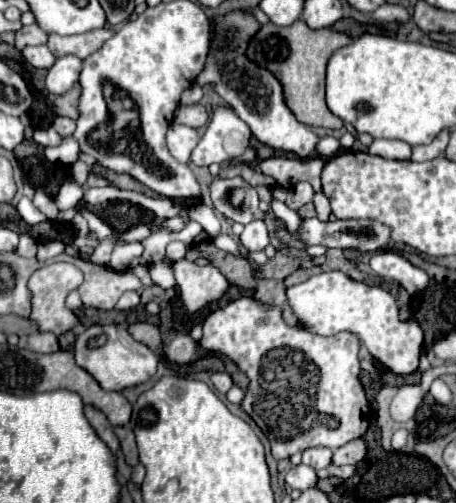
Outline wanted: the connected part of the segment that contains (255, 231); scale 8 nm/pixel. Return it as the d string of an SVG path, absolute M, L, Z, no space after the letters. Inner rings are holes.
M251 222L251 224L247 224L239 238L241 238L241 244L249 252L261 252L261 250L265 250L269 246L269 232L267 232L265 222Z

